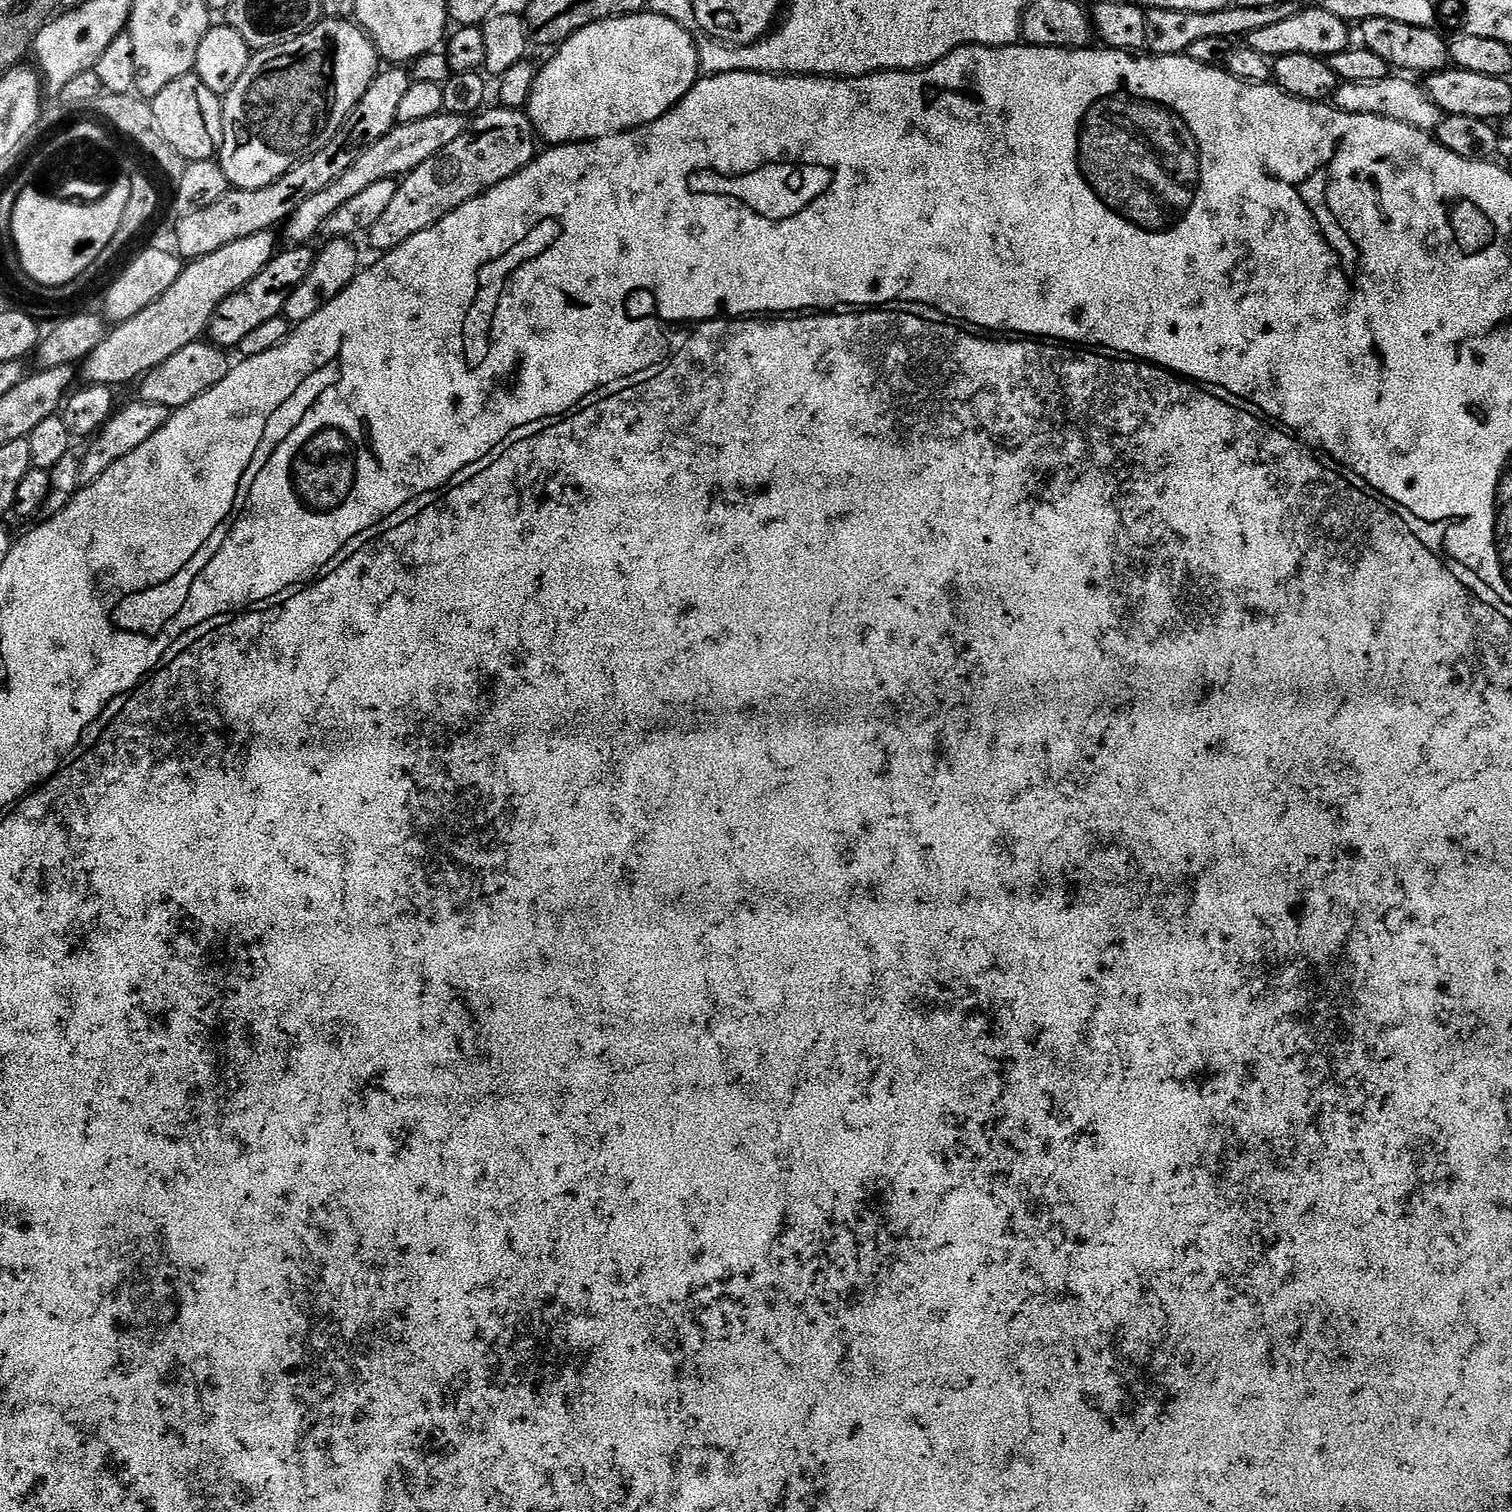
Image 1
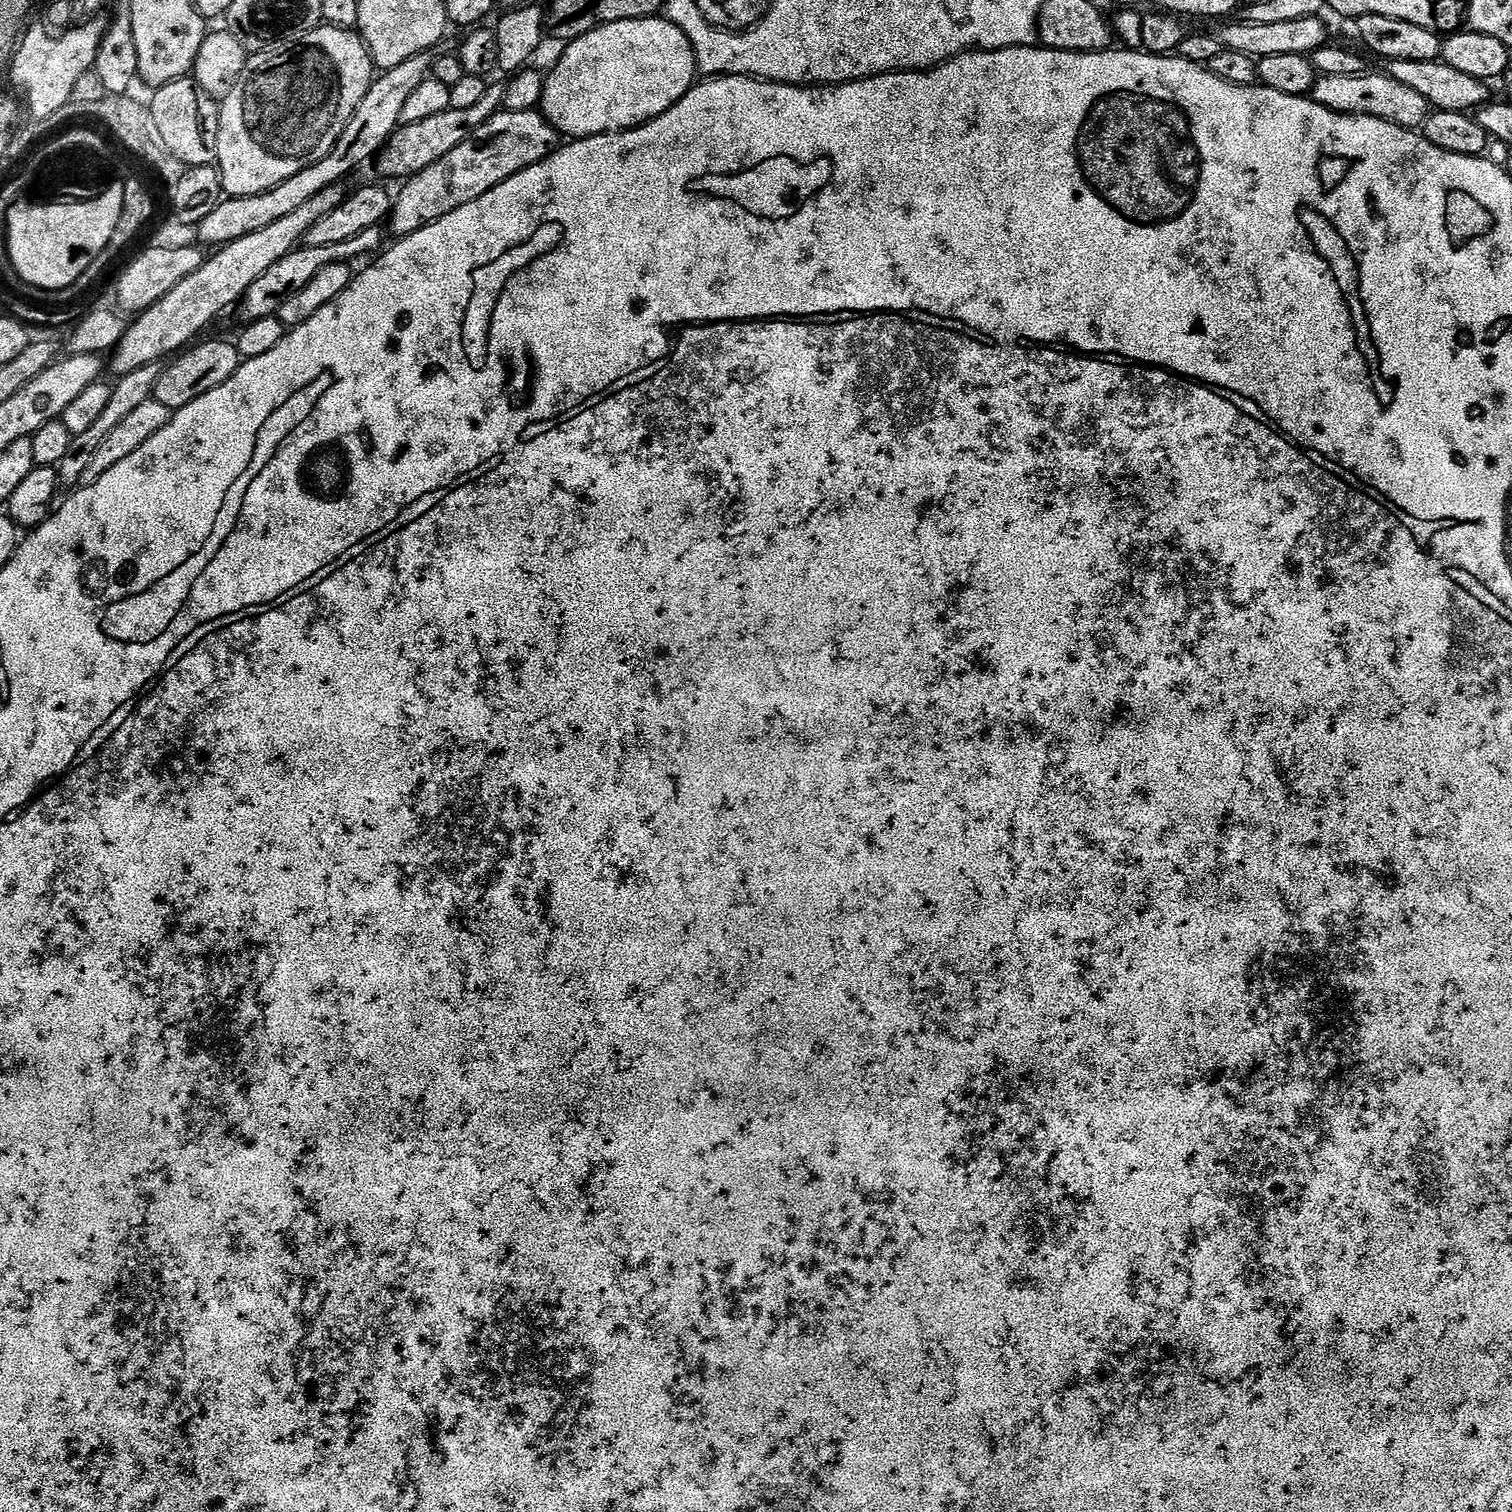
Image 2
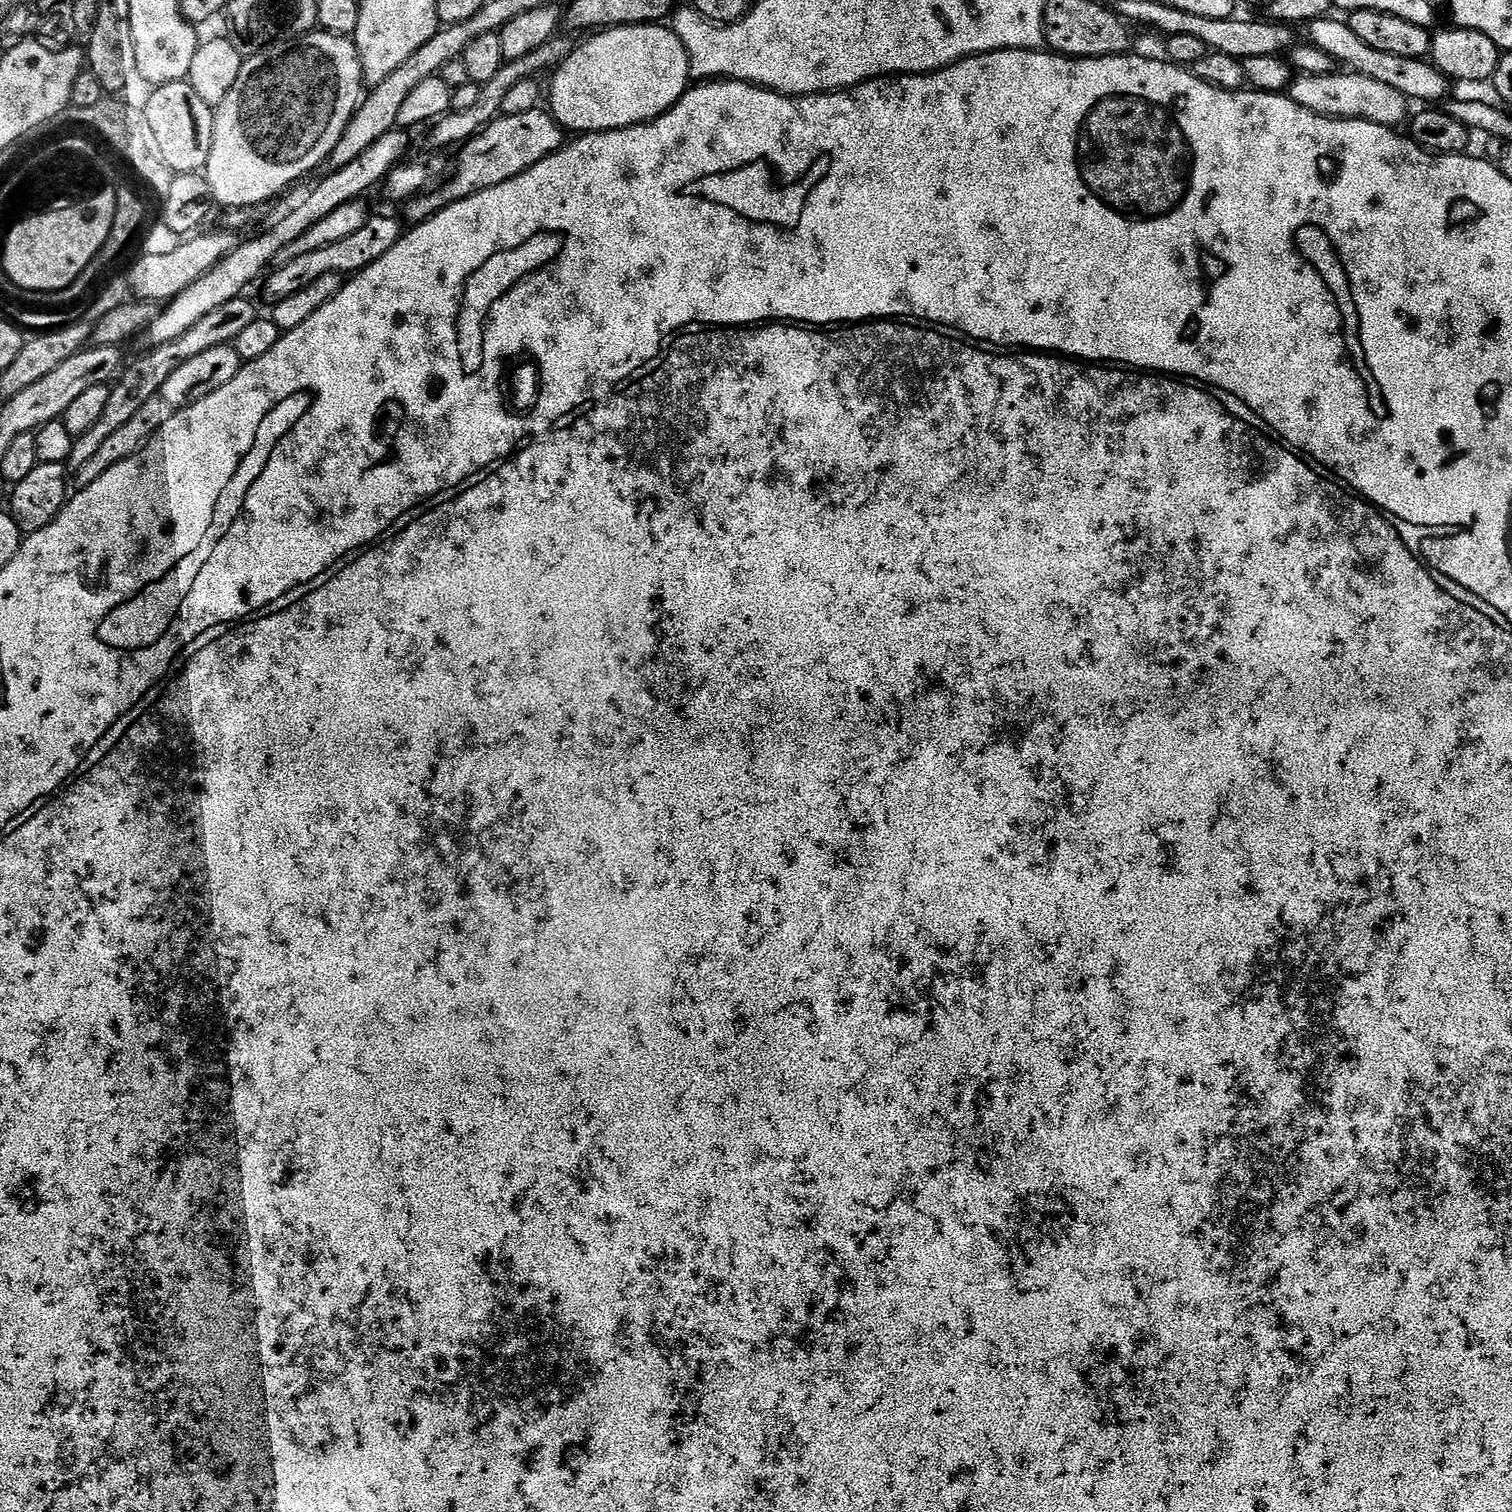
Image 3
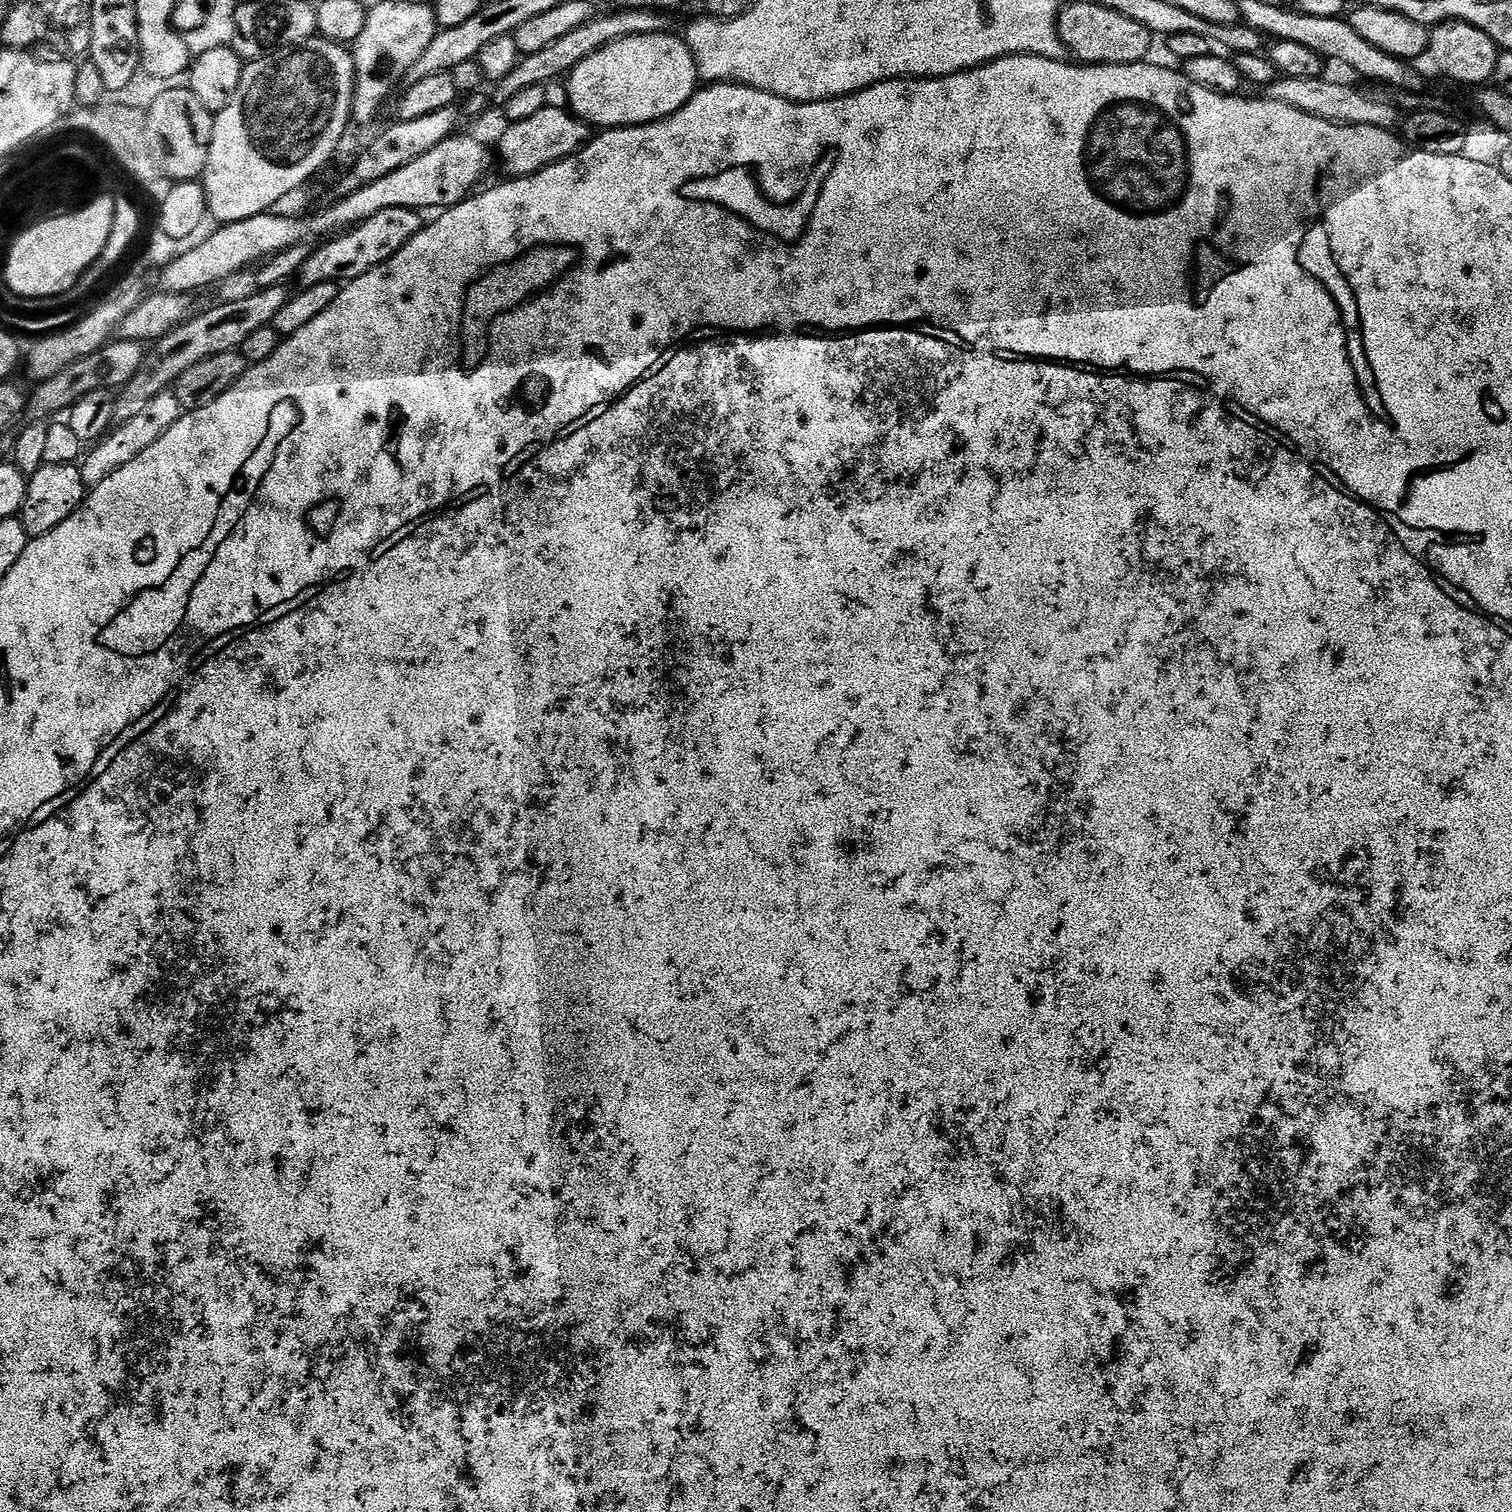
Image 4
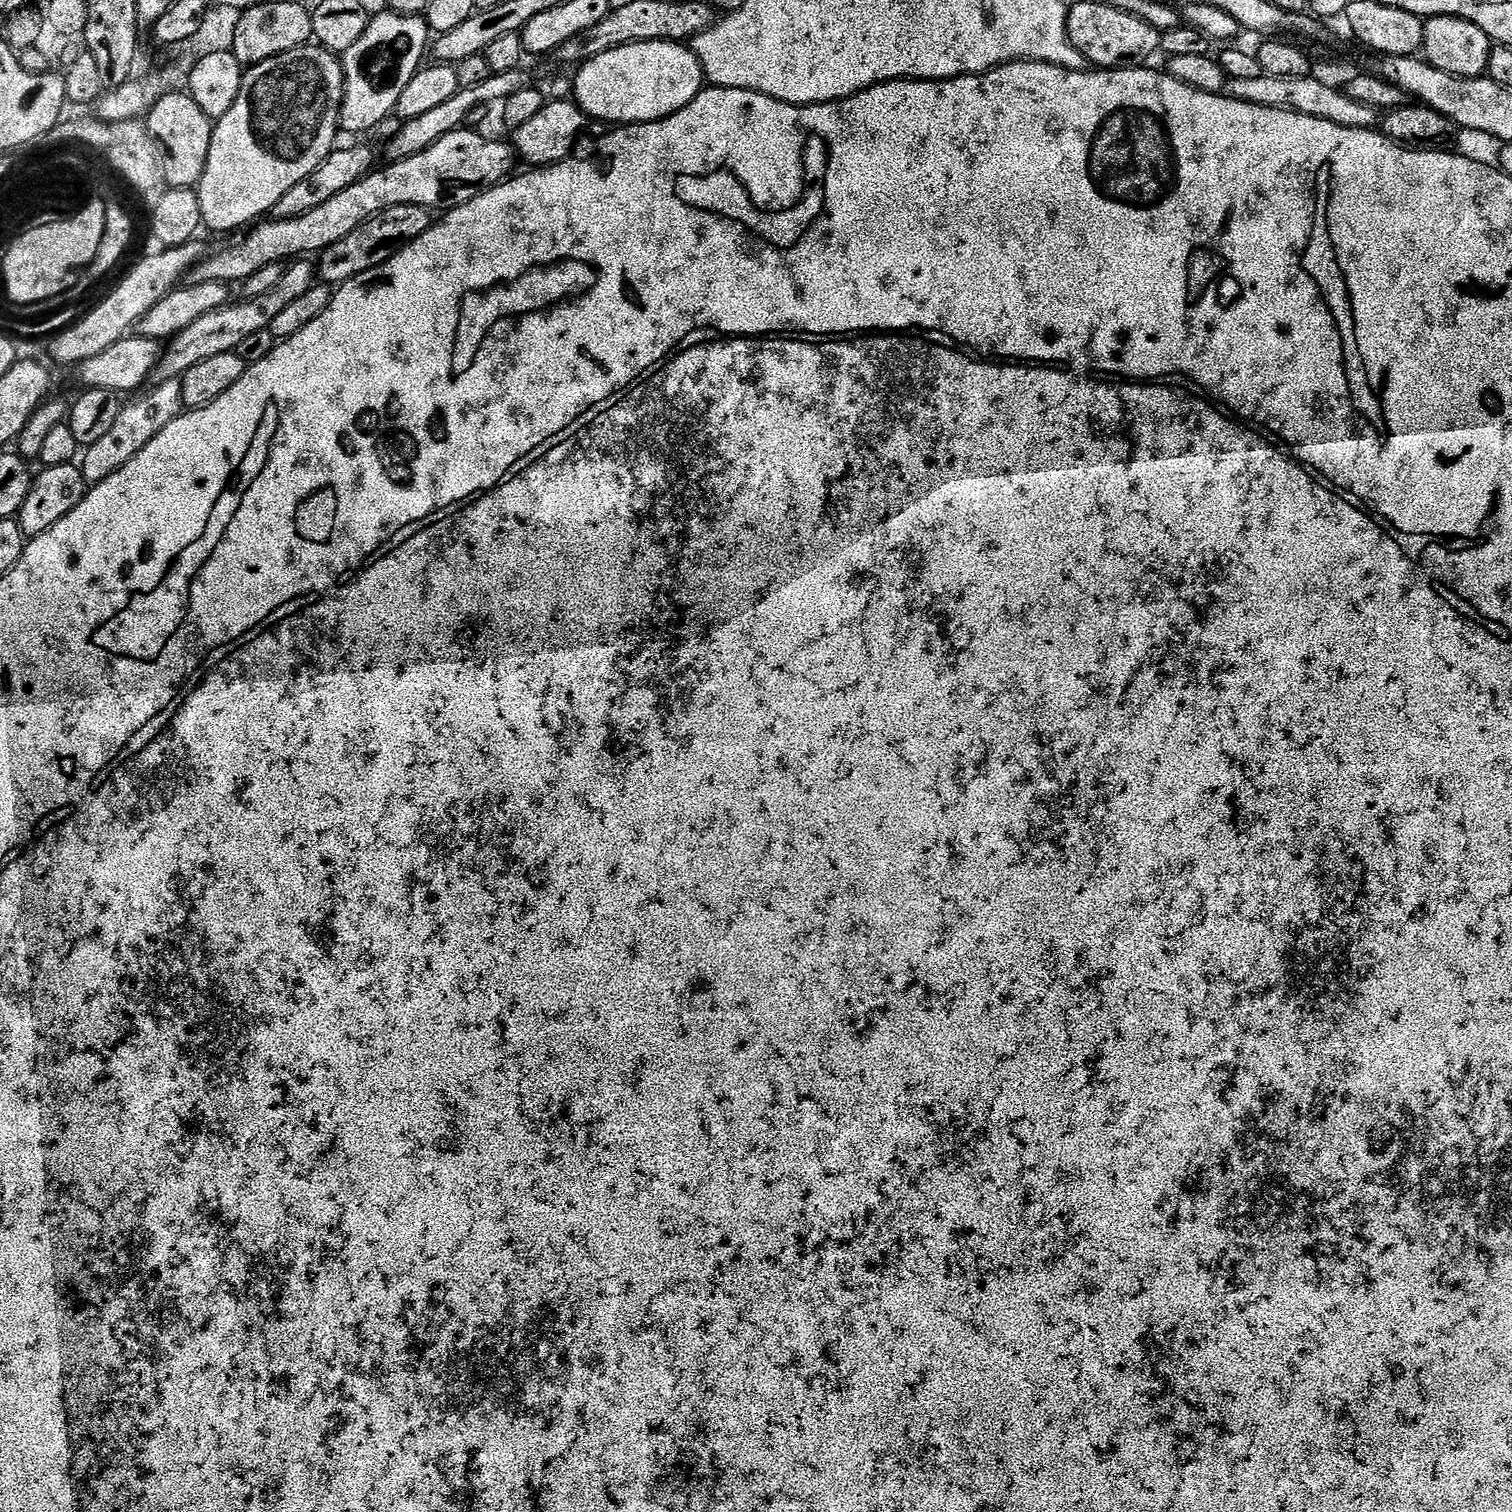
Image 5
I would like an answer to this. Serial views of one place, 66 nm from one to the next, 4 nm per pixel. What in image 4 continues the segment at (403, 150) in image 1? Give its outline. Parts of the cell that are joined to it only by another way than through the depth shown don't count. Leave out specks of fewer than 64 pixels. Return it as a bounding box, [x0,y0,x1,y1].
[494,7,669,106]

